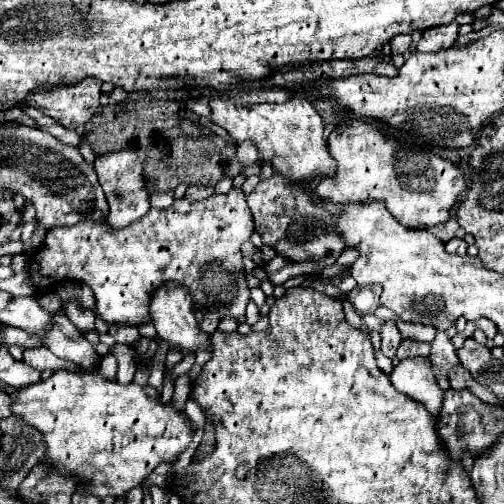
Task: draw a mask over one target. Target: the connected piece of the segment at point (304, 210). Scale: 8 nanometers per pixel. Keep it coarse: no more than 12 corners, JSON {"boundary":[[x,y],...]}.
{"boundary":[[293,180],[247,196],[255,232],[291,262],[325,268],[347,248]]}

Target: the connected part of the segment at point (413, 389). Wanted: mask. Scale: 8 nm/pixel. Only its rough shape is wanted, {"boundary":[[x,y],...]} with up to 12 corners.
{"boundary":[[425,358],[401,360],[389,380],[421,402],[439,430],[443,392]]}

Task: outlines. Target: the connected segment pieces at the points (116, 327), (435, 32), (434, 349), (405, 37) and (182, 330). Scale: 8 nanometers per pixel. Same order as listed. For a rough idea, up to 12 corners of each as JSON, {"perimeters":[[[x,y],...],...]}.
{"perimeters":[[[109,324],[117,344],[133,346],[139,338],[135,326]],[[457,22],[425,30],[417,52],[451,48],[459,36]],[[445,332],[431,342],[430,360],[440,370],[460,365]],[[397,34],[391,44],[393,54],[405,54],[411,36]],[[181,284],[151,292],[159,338],[185,354],[211,346]]]}

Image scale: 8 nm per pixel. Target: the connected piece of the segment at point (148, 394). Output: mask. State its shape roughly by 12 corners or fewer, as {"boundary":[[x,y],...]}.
{"boundary":[[53,372],[11,414],[43,462],[121,496],[193,438],[149,386]]}

